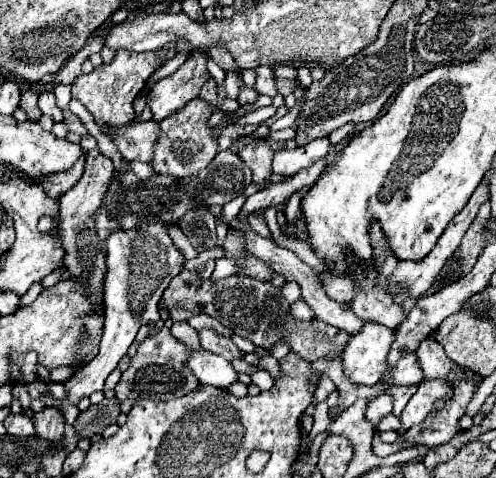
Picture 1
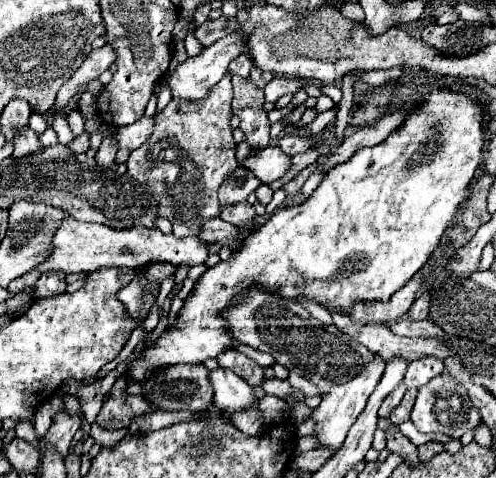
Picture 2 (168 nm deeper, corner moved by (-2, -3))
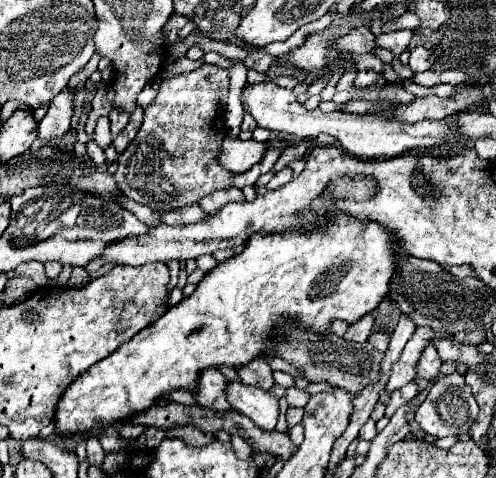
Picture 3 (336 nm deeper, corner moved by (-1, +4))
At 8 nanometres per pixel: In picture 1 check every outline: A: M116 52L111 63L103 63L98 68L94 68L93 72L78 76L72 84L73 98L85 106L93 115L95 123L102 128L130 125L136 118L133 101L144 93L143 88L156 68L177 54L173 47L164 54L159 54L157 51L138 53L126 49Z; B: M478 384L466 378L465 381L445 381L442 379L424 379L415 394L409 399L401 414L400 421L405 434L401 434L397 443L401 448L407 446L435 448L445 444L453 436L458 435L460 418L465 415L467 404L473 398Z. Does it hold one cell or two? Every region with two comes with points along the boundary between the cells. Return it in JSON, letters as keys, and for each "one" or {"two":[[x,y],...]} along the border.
{"A":"one","B":{"two":[[453,382],[453,394],[444,406],[406,430]]}}

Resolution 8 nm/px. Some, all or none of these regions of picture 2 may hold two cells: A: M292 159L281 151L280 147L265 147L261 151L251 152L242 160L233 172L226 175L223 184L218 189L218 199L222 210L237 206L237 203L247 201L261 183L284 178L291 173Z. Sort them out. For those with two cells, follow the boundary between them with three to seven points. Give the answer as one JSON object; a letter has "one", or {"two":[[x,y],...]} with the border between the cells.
{"A":{"two":[[239,165],[248,168],[261,182]]}}

